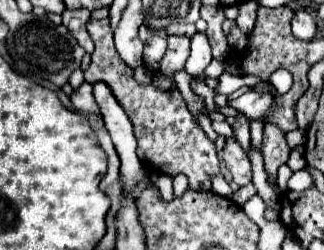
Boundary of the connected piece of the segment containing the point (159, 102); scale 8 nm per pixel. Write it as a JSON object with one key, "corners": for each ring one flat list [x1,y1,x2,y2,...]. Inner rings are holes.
{"corners":[[110,18,104,20,88,20,86,30,94,40,94,54,88,70,84,72,84,78,90,82,104,82,116,96,118,104,128,114,134,134,138,140,136,154,140,162,156,172,164,172,170,176,184,174,194,190,210,190,210,174,218,174,218,156,214,142,206,136,206,132,200,128,196,118,190,114,182,94,178,90,162,92,156,86,138,84,134,80,134,70,124,64,124,60,118,56,112,40,110,30]]}

